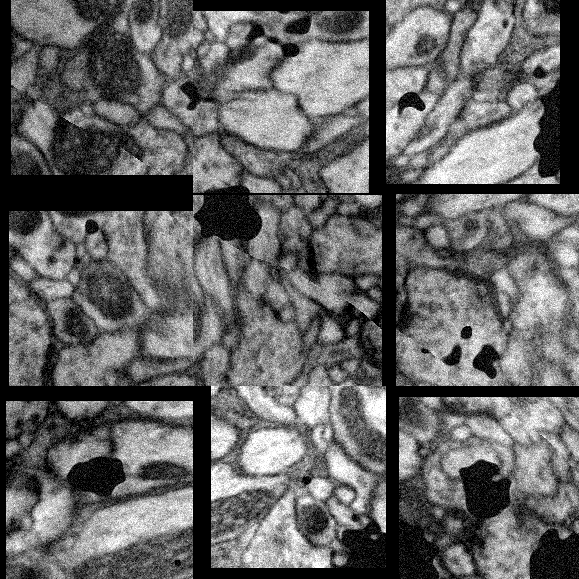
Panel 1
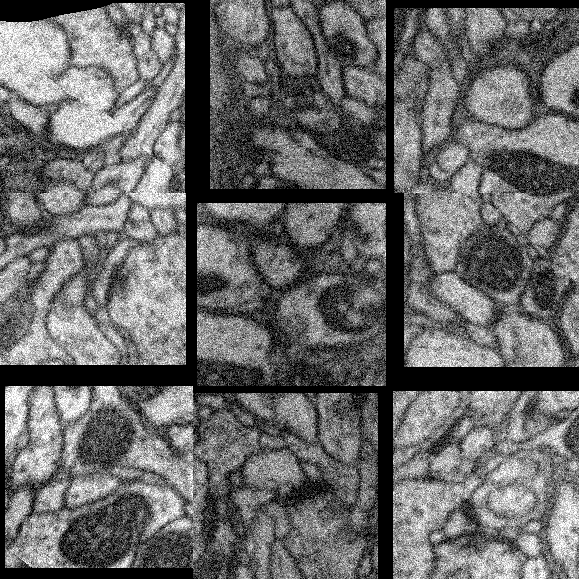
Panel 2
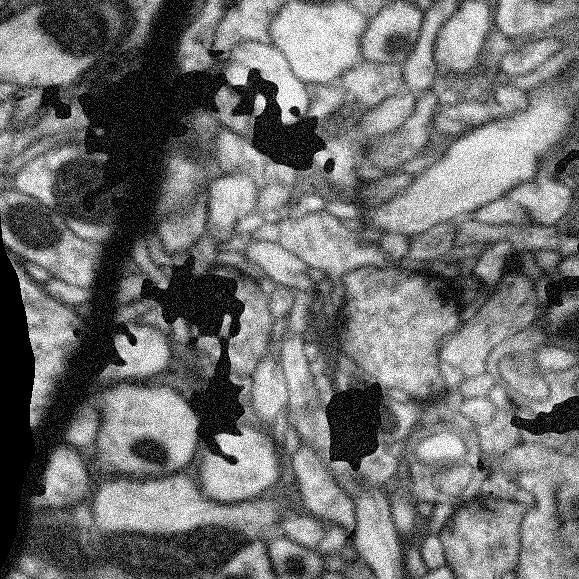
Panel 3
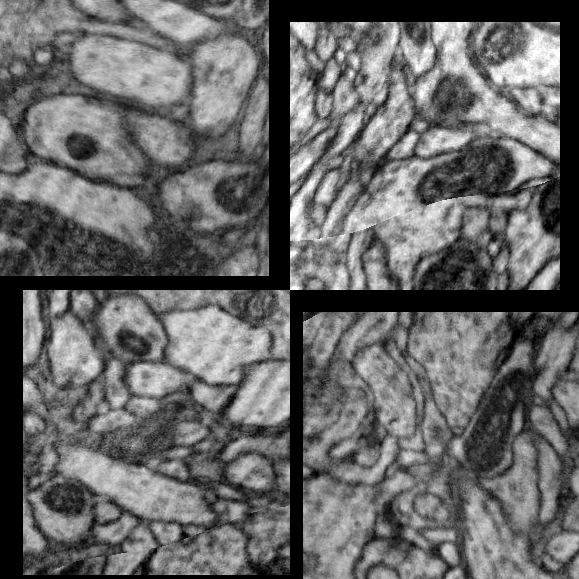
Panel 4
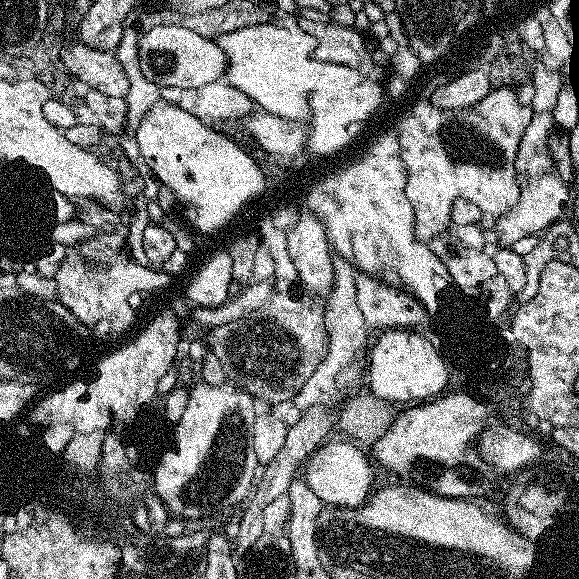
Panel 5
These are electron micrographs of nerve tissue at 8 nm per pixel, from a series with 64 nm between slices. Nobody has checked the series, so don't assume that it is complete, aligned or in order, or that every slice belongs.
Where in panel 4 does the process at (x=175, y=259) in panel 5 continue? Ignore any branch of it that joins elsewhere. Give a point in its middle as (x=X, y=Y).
(x=168, y=535)

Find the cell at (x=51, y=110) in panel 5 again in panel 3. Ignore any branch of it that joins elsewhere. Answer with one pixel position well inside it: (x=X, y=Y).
(x=510, y=99)

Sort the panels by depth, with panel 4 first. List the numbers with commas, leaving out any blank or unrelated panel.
4, 2, 3, 1, 5

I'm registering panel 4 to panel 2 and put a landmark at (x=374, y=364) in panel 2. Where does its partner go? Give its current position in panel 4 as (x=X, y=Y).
(x=264, y=244)

